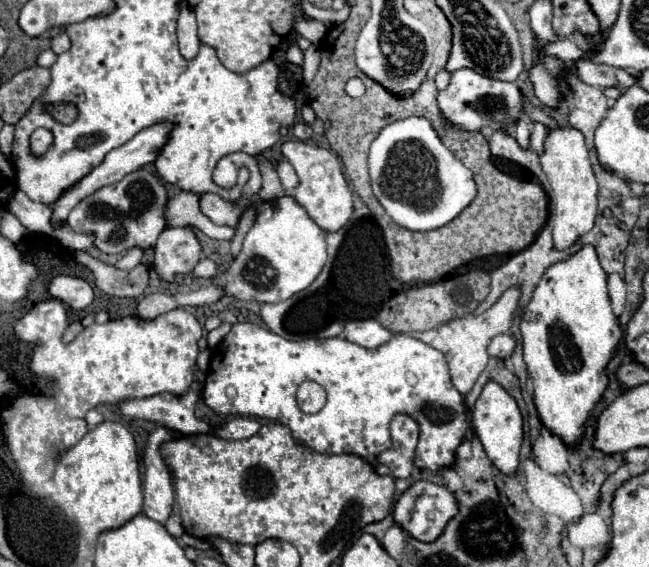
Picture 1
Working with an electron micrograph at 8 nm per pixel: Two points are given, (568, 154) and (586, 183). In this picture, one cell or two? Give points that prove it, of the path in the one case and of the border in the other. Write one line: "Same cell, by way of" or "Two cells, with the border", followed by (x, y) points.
Same cell, by way of (574, 177)

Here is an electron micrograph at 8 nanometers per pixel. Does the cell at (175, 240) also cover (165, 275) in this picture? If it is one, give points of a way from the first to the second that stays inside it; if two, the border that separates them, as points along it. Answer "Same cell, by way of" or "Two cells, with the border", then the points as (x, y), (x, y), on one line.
Same cell, by way of (170, 260)

